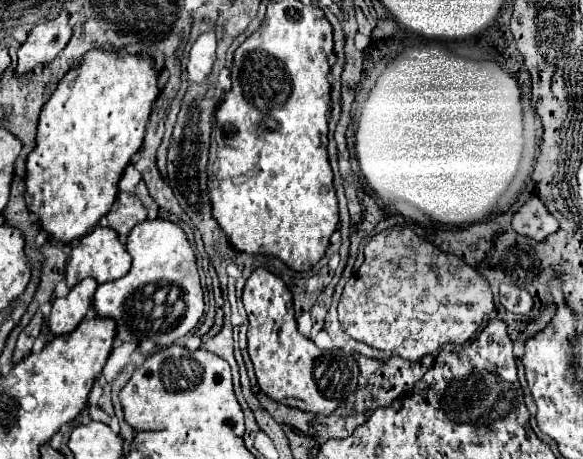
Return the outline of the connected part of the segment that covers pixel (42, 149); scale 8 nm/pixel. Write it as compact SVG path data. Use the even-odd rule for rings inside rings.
M91 49L87 55L83 55L81 63L71 69L57 85L55 93L51 95L51 99L43 105L41 109L41 115L39 115L39 127L37 127L37 147L33 153L29 153L27 157L27 189L25 189L25 201L27 201L27 207L31 213L39 215L39 223L41 227L53 237L53 239L59 239L63 243L73 243L75 239L79 239L81 235L87 233L89 227L97 225L99 219L103 215L107 215L107 211L111 209L113 201L115 201L115 195L119 193L119 179L125 171L125 167L129 165L131 157L139 151L139 147L143 145L143 135L145 135L145 127L147 127L147 121L149 121L149 115L151 115L151 109L153 109L153 103L157 101L159 97L159 69L155 65L155 61L151 57L139 57L139 55L125 55L123 51L119 49Z

